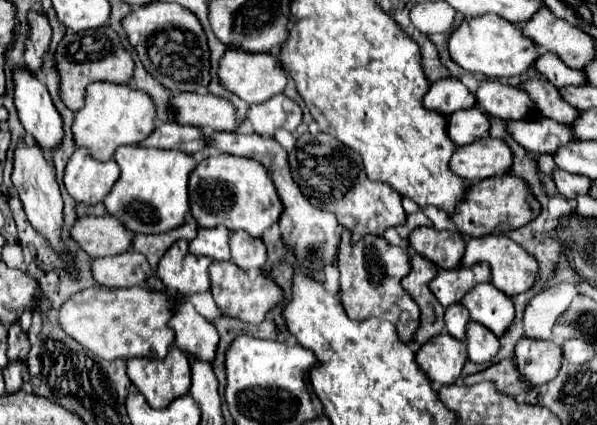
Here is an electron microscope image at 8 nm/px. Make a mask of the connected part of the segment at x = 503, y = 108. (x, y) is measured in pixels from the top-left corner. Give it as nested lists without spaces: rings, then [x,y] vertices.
[[[482,81],[474,93],[476,97],[476,107],[482,109],[484,115],[488,117],[498,117],[498,119],[524,119],[534,113],[534,105],[530,97],[518,89],[504,85],[500,81]]]

